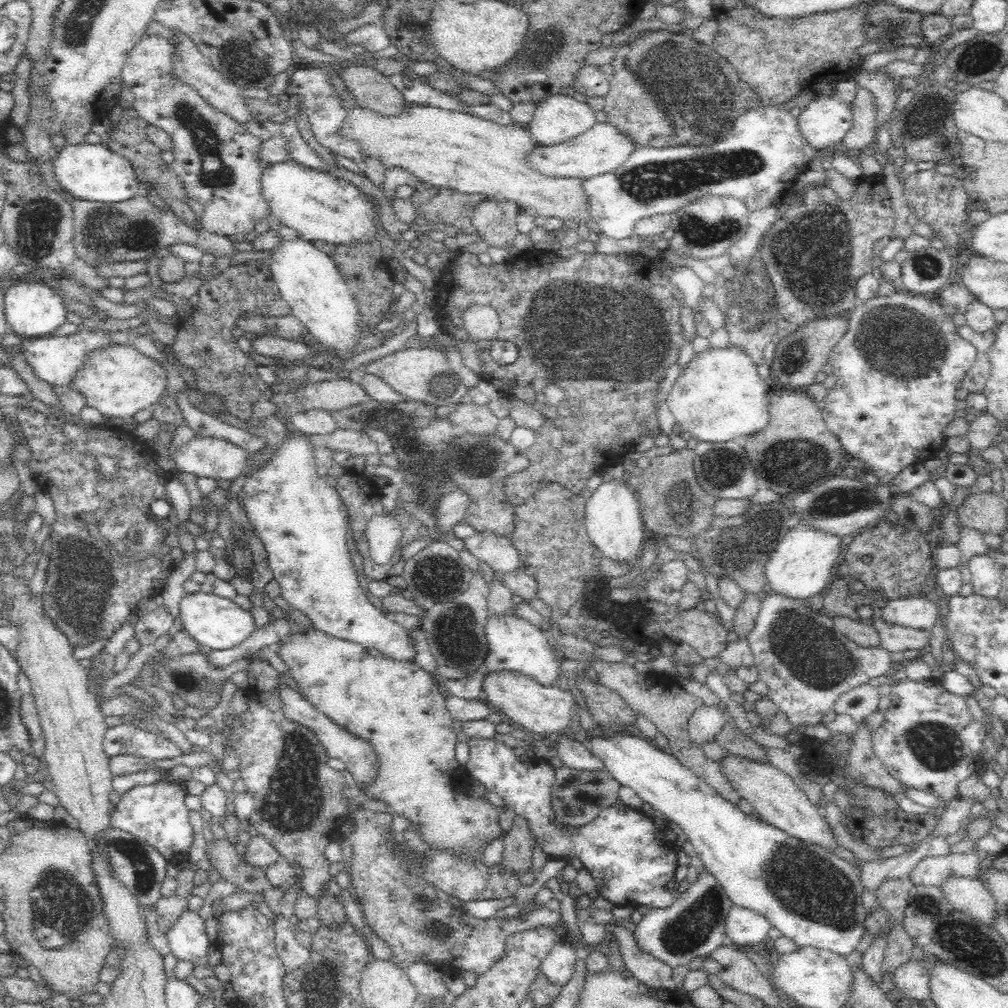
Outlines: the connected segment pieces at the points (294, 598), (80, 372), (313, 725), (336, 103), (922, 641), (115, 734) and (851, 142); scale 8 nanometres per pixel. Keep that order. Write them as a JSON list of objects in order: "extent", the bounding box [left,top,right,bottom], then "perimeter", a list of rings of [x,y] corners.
[{"extent":[238,435,416,662],"perimeter":[[[290,435],[275,454],[277,456],[267,464],[267,468],[255,472],[244,482],[238,496],[248,513],[251,526],[255,528],[255,533],[268,552],[267,561],[274,579],[280,583],[281,596],[288,605],[293,606],[303,620],[330,636],[355,642],[364,648],[376,649],[395,661],[414,662],[416,649],[411,629],[400,626],[391,616],[383,614],[373,606],[360,587],[346,547],[348,524],[340,510],[341,498],[337,491],[316,473],[313,452],[308,441],[300,435]]]},{"extent":[65,343,168,420],"perimeter":[[[114,343],[90,352],[83,366],[76,370],[76,374],[72,376],[72,382],[70,382],[65,389],[78,391],[80,395],[84,396],[86,406],[96,408],[106,419],[128,420],[132,418],[134,414],[140,412],[140,410],[151,408],[156,402],[161,401],[163,395],[166,393],[167,375],[168,373],[160,363],[140,353],[133,346],[128,344],[121,346],[120,344]]]},{"extent":[276,681,377,785],"perimeter":[[[282,681],[276,688],[281,701],[281,710],[284,717],[297,726],[308,728],[316,739],[322,744],[329,758],[340,758],[345,763],[345,771],[350,772],[357,785],[368,784],[377,774],[377,757],[368,742],[360,740],[356,736],[345,732],[324,714],[321,714],[312,704],[309,704],[299,694],[288,686],[287,681]]]},{"extent":[286,67,363,165],"perimeter":[[[320,67],[299,68],[289,72],[289,82],[286,88],[288,94],[297,94],[300,96],[300,101],[307,108],[307,116],[312,134],[316,140],[325,148],[328,148],[332,153],[340,154],[350,158],[352,162],[362,165],[363,156],[360,153],[360,147],[356,147],[356,141],[350,139],[342,139],[336,137],[334,132],[340,128],[342,120],[346,118],[348,109],[347,102],[339,98],[339,95],[329,84],[329,75],[331,70],[321,69]]]},{"extent":[870,618,931,652],"perimeter":[[[881,618],[870,622],[870,624],[879,632],[881,638],[880,646],[890,652],[920,650],[930,640],[931,631],[916,630],[900,625],[886,625]]]},{"extent":[103,724,184,761],"perimeter":[[[118,724],[107,728],[103,738],[103,752],[110,760],[122,755],[136,755],[149,761],[176,758],[184,754],[162,734],[140,730],[133,724]]]},{"extent":[837,87,876,155],"perimeter":[[[857,87],[857,95],[851,109],[852,124],[837,148],[840,152],[855,155],[860,151],[866,151],[874,136],[876,107],[872,103],[870,92],[862,87]]]}]

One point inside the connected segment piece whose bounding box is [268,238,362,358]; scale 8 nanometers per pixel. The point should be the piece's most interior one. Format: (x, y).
(308, 281)

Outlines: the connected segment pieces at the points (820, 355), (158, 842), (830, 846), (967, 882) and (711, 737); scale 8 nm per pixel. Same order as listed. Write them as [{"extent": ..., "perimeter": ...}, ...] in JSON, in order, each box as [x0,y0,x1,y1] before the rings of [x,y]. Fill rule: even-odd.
[{"extent":[770,316,848,390],"perimeter":[[[848,316],[818,319],[804,325],[801,329],[790,330],[780,338],[775,338],[777,344],[770,367],[770,381],[782,382],[788,388],[802,390],[816,382],[816,374],[822,371],[828,363],[828,356],[833,347],[839,342],[846,332]]]},{"extent":[110,781,193,863],"perimeter":[[[166,781],[134,787],[121,796],[116,806],[110,808],[110,827],[124,830],[132,834],[132,836],[136,836],[136,838],[146,840],[148,844],[156,848],[158,852],[161,852],[169,863],[180,862],[180,860],[186,858],[186,850],[190,849],[190,846],[193,844],[193,826],[189,821],[191,809],[189,809],[184,802],[187,794],[184,785],[166,783]]]},{"extent":[718,752,837,852],"perimeter":[[[728,752],[726,757],[718,762],[730,786],[740,794],[740,798],[752,805],[752,810],[758,812],[762,822],[800,841],[818,844],[831,852],[837,851],[835,836],[822,809],[816,807],[787,774],[770,764],[752,761]]]},{"extent":[938,874,994,926],"perimeter":[[[950,874],[940,882],[938,888],[942,889],[944,896],[956,910],[962,911],[966,916],[971,916],[982,924],[992,926],[994,901],[978,879]]]},{"extent":[687,706,727,748],"perimeter":[[[702,706],[698,708],[689,719],[687,730],[689,740],[697,747],[702,748],[706,742],[714,742],[716,734],[719,734],[727,724],[725,711],[720,707]]]}]

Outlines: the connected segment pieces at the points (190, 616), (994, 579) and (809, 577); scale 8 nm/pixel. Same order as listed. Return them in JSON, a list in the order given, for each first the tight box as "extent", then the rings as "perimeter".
[{"extent":[179,591,254,650],"perimeter":[[[198,591],[186,594],[179,604],[183,628],[199,645],[214,650],[234,648],[254,632],[254,619],[250,611],[243,610],[233,600],[216,596],[214,593]]]},{"extent":[969,555,1005,597],"perimeter":[[[976,555],[969,558],[973,593],[983,597],[996,597],[1002,584],[1002,571],[1005,567],[990,556]]]},{"extent":[764,525,841,600],"perimeter":[[[804,525],[792,527],[770,554],[764,566],[765,591],[786,599],[806,600],[824,590],[830,578],[832,564],[840,552],[841,537],[814,531]]]}]

